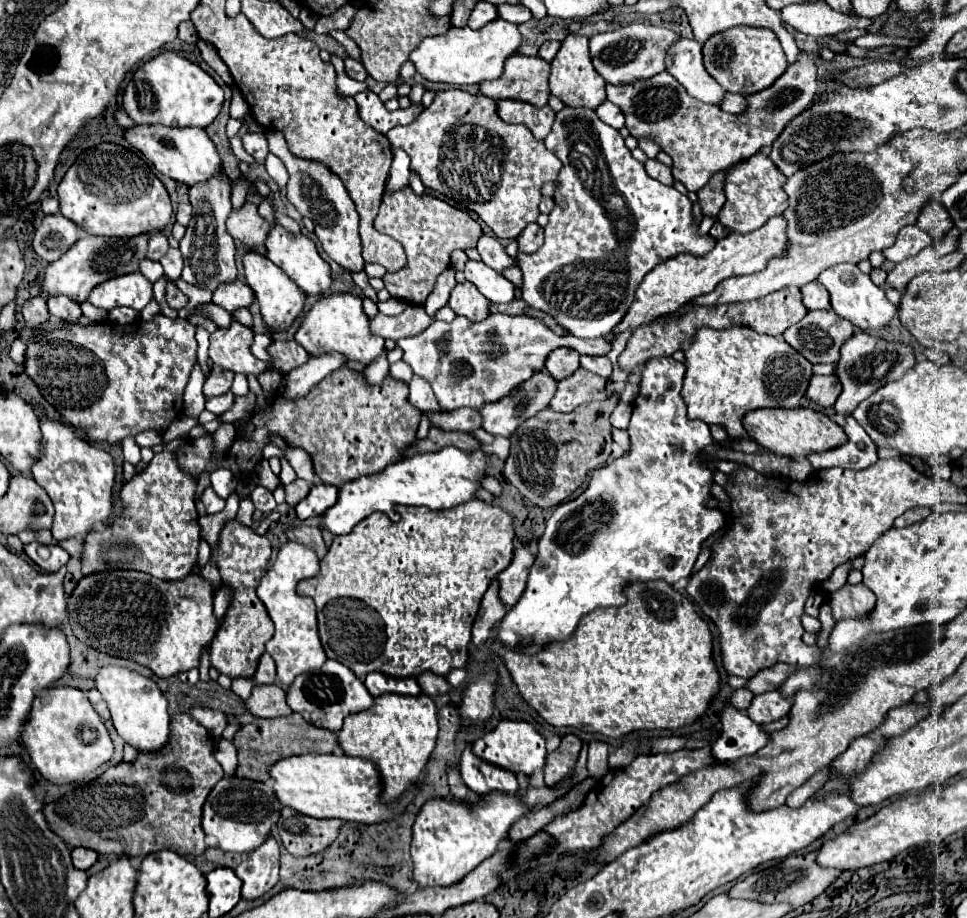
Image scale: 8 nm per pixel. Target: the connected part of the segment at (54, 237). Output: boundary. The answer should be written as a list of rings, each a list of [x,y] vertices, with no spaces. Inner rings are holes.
[[[61,214],[45,216],[41,226],[33,234],[33,250],[45,262],[53,262],[77,242],[79,234],[81,234],[79,226],[67,220],[65,216]]]

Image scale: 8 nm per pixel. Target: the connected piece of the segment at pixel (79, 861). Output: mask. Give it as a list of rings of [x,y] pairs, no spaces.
[[[75,848],[71,852],[71,856],[73,856],[75,868],[79,868],[79,870],[89,870],[97,862],[97,858],[99,858],[99,854],[95,854],[89,848]]]

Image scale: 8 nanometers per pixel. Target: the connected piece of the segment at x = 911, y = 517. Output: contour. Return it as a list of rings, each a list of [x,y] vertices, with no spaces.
[[[911,508],[911,510],[907,510],[903,516],[899,516],[895,520],[895,528],[905,528],[905,526],[911,526],[915,522],[921,522],[929,514],[931,514],[931,508]]]

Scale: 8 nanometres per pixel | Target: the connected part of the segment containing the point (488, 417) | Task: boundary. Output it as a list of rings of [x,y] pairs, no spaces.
[[[545,370],[535,372],[531,380],[517,386],[507,398],[485,404],[479,410],[483,416],[483,428],[493,436],[511,436],[519,424],[547,408],[555,390],[555,378],[551,378]]]

